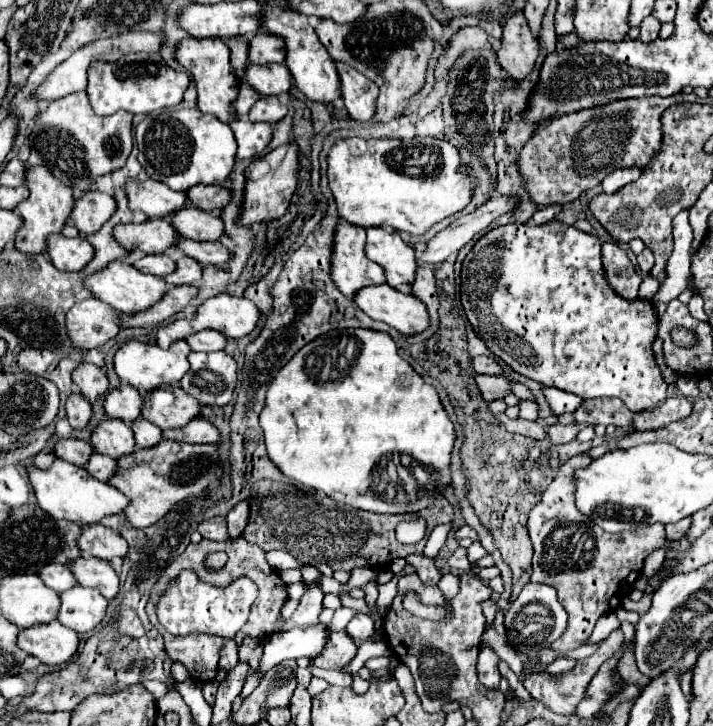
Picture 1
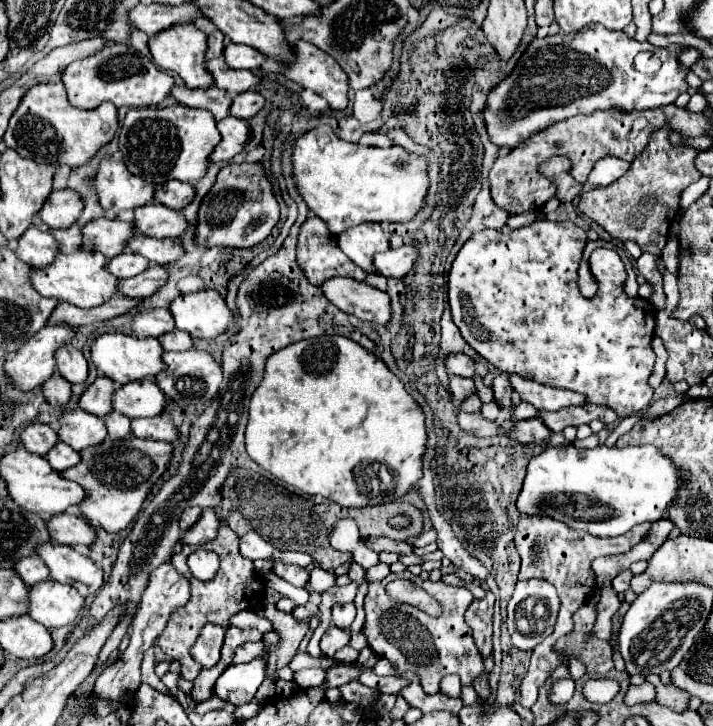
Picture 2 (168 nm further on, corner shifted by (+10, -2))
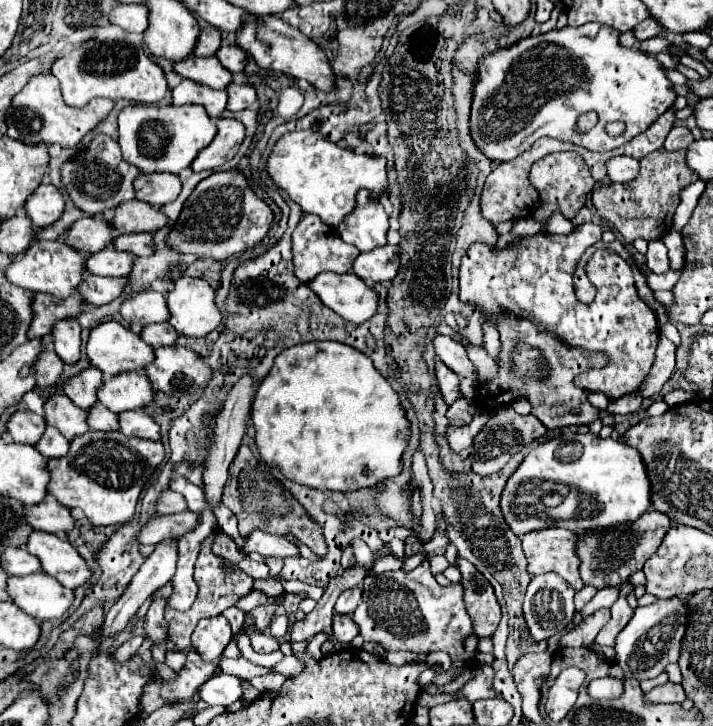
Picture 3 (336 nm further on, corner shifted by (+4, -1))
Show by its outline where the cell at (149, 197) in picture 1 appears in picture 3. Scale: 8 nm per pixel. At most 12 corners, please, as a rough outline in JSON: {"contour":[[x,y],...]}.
{"contour":[[98,135],[62,165],[62,183],[86,215],[134,199],[140,171]]}

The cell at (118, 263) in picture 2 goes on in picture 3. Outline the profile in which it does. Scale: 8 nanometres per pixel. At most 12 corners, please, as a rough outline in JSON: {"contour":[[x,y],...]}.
{"contour":[[114,245],[90,255],[86,269],[102,277],[126,277],[132,253]]}

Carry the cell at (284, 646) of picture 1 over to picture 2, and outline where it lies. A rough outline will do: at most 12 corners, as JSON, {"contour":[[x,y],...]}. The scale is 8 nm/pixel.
{"contour":[[276,632],[266,634],[264,658],[232,664],[214,684],[214,696],[234,706],[254,698],[264,680]]}

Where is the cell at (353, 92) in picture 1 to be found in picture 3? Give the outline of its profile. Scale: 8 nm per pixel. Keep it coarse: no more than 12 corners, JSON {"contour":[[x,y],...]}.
{"contour":[[276,15],[236,41],[264,69],[336,91],[330,59]]}

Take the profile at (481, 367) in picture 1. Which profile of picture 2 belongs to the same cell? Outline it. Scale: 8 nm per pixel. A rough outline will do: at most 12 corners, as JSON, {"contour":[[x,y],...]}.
{"contour":[[448,354],[448,374],[472,378],[474,360],[466,354]]}

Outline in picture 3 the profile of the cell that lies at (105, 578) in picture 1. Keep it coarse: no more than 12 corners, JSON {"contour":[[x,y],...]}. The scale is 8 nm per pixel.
{"contour":[[42,531],[28,551],[64,587],[90,585],[94,569],[66,539]]}

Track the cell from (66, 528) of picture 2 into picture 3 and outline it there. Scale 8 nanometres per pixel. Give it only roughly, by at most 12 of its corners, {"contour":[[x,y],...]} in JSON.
{"contour":[[52,495],[26,505],[34,529],[64,535],[74,529],[70,509]]}

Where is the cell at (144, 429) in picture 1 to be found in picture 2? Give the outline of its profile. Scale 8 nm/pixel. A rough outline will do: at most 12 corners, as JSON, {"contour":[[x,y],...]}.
{"contour":[[120,412],[104,416],[112,440],[130,434],[130,418]]}

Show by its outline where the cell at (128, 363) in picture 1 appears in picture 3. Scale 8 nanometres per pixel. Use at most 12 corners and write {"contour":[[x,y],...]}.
{"contour":[[118,321],[94,327],[86,353],[104,379],[144,369],[154,347]]}

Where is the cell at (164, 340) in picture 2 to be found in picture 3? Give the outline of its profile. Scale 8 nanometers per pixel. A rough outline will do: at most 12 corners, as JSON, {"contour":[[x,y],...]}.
{"contour":[[166,323],[144,327],[152,347],[174,347],[178,333]]}

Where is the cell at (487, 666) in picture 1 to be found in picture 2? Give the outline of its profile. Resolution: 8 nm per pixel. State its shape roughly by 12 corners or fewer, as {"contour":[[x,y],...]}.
{"contour":[[494,594],[474,598],[466,624],[484,658],[492,654]]}

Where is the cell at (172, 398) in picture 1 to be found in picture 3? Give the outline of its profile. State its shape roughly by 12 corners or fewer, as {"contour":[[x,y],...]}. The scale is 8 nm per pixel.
{"contour":[[140,371],[106,379],[98,399],[114,413],[144,409],[156,397]]}

